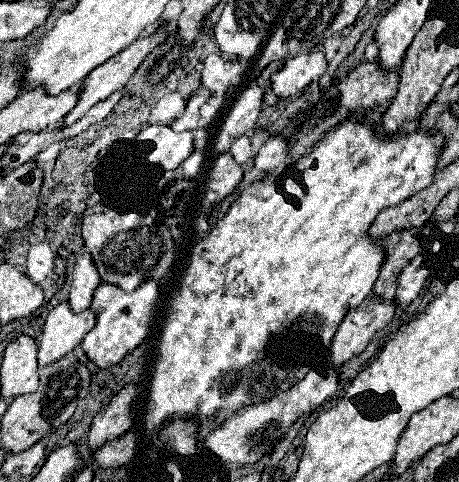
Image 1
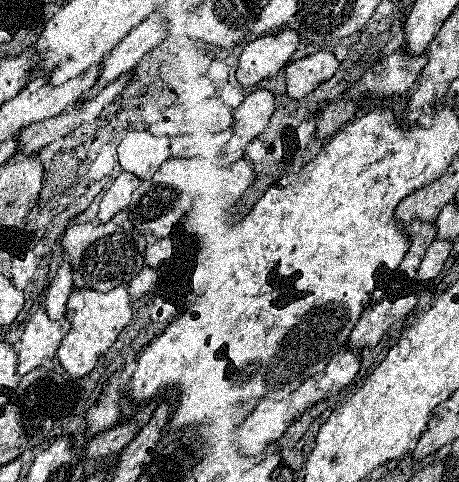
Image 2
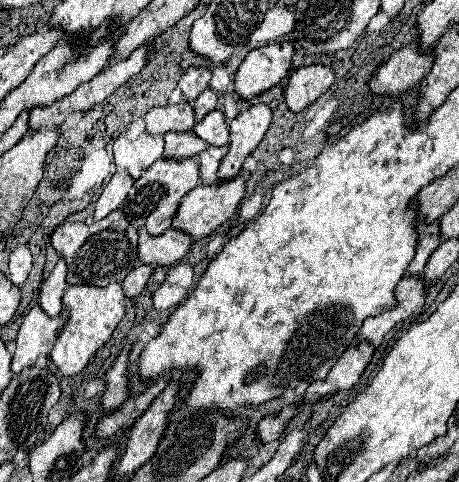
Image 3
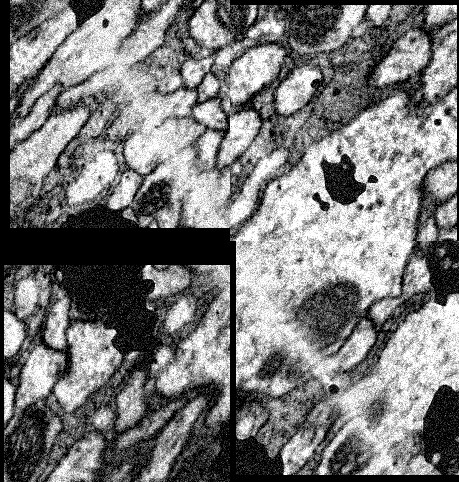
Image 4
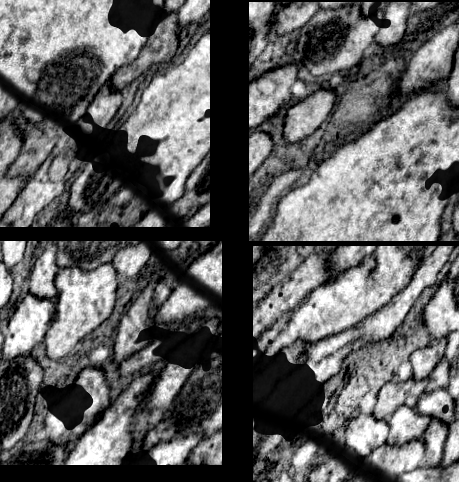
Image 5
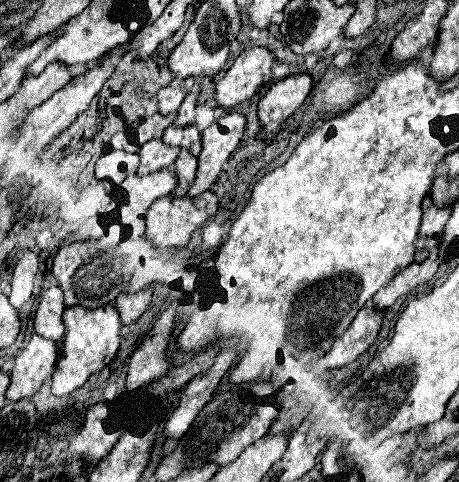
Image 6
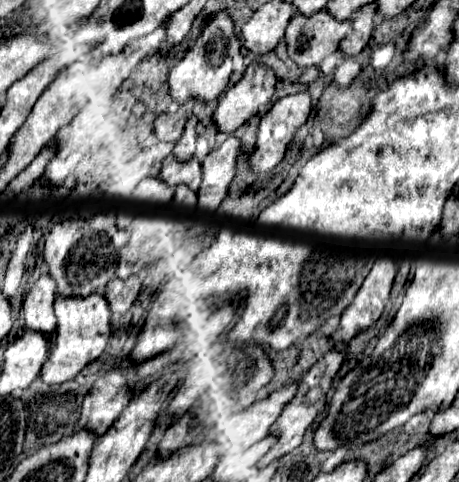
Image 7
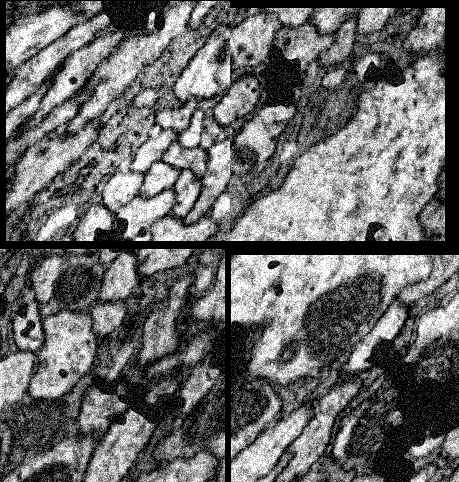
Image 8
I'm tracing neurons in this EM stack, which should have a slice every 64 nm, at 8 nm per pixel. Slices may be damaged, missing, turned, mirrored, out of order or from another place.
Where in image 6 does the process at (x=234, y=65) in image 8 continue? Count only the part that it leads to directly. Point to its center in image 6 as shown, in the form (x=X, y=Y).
(x=271, y=0)

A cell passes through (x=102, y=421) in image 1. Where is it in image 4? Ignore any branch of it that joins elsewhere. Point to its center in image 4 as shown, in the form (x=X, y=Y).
(x=132, y=402)

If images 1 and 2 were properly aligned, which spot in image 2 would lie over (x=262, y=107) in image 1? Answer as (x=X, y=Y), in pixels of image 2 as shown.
(x=278, y=105)

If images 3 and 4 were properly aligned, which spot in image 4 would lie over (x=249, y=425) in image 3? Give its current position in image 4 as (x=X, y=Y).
(x=259, y=424)

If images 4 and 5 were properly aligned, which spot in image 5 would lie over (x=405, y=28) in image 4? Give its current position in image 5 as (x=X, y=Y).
(x=426, y=39)

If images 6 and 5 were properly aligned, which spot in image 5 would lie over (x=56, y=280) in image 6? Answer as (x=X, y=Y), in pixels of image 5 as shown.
(x=46, y=246)

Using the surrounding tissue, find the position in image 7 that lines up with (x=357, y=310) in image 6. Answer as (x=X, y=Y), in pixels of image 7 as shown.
(x=364, y=276)

